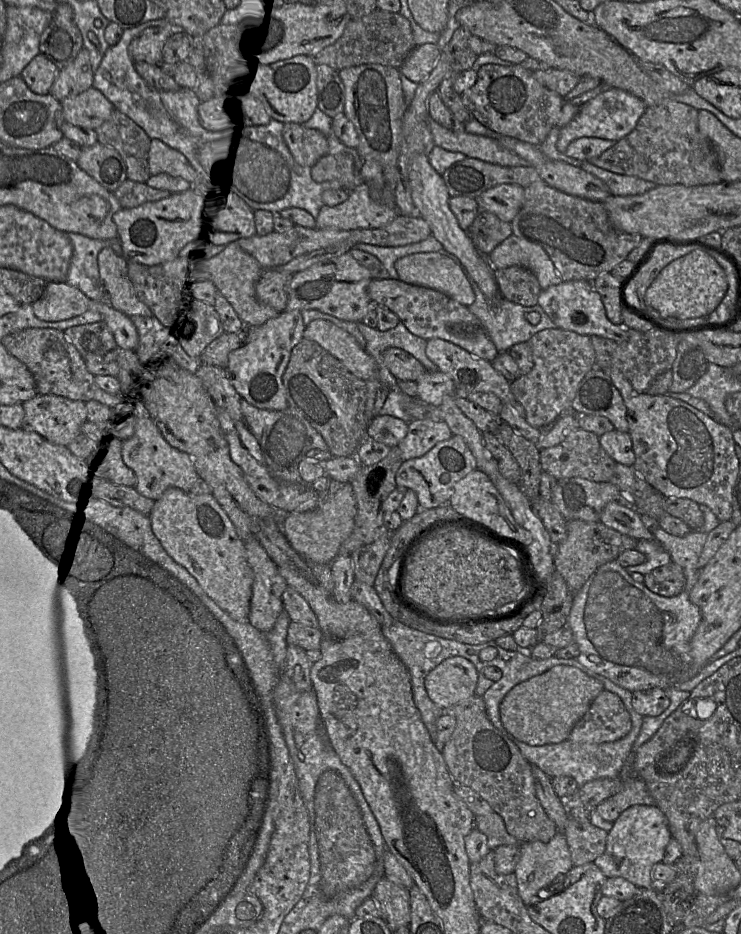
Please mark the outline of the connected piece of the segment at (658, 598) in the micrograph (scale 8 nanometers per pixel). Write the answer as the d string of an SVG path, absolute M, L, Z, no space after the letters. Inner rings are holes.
M661 527L656 528L653 534L655 540L670 554L671 561L683 569L686 578L684 590L673 597L655 594L644 584L633 581L627 570L616 560L609 561L598 567L582 588L574 593L567 621L567 627L572 631L580 650L577 661L630 692L652 688L667 689L689 680L690 642L702 618L700 609L690 601L689 596L699 578L701 569L698 568L698 560L707 534L690 531L686 536L678 537Z

